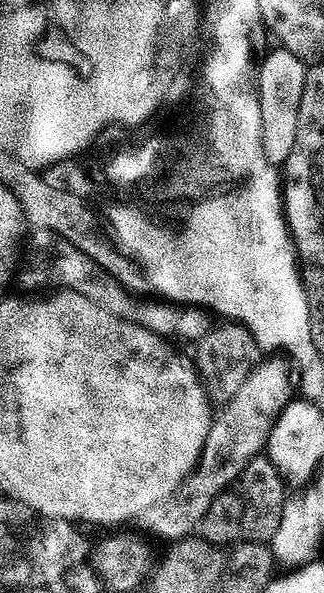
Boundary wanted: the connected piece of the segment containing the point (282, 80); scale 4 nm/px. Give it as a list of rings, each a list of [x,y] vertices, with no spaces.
[[[277,46],[264,60],[259,60],[255,72],[255,86],[261,103],[261,145],[265,157],[275,165],[282,165],[294,149],[294,137],[298,137],[298,109],[302,105],[302,89],[306,81],[305,60],[294,57],[282,46]]]

